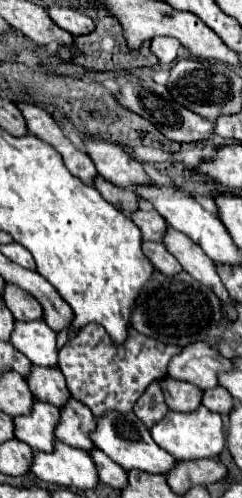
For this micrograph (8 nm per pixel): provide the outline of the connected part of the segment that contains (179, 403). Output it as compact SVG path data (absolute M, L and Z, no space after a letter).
M163 378L161 388L165 392L165 402L175 412L193 412L197 406L201 406L203 392L187 382L179 382L173 378Z

